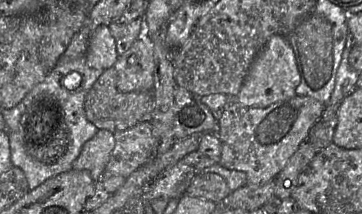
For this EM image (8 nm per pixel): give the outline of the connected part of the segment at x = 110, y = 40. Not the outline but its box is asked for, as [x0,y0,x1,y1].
[86,25,118,69]

